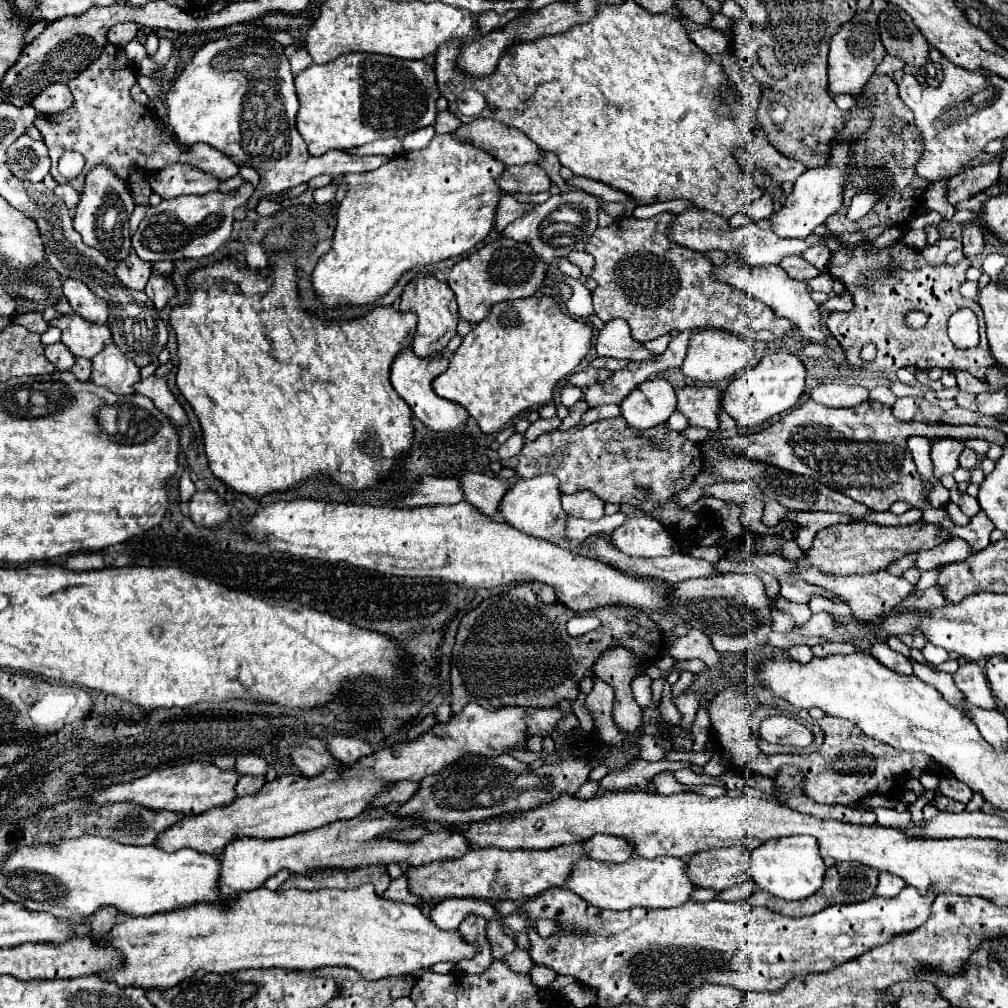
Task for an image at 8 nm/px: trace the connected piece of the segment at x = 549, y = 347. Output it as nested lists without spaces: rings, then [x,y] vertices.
[[[547,295],[501,301],[465,335],[447,371],[433,381],[433,389],[439,397],[463,405],[483,433],[497,433],[519,415],[547,405],[557,383],[589,353],[591,341],[591,323],[565,315]]]

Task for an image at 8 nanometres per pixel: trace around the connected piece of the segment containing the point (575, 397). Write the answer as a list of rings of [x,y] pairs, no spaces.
[[[565,385],[563,391],[561,391],[561,403],[563,403],[565,407],[571,407],[573,403],[577,403],[577,401],[581,399],[581,395],[583,395],[583,391],[581,391],[579,387],[575,387],[575,385]]]

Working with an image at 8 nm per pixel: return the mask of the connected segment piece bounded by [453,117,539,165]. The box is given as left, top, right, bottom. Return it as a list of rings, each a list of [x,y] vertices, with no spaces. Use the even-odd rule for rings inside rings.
[[[477,117],[475,121],[461,125],[453,135],[487,151],[505,165],[537,163],[539,159],[539,147],[531,139],[527,139],[519,129],[493,119]]]

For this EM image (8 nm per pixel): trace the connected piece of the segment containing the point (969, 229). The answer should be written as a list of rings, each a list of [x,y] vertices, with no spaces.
[[[967,225],[963,231],[963,253],[965,257],[977,257],[985,249],[983,241],[983,229],[979,225]]]

